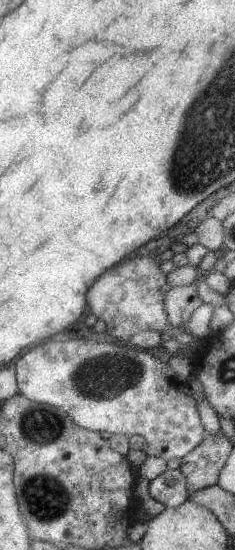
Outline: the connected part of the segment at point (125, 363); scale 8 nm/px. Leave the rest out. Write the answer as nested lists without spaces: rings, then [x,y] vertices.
[[[60,339],[48,341],[16,365],[21,393],[32,401],[44,402],[65,409],[82,427],[94,429],[106,435],[120,433],[126,436],[144,436],[149,446],[144,451],[148,457],[163,457],[168,461],[184,459],[207,437],[206,427],[194,397],[192,384],[182,379],[174,367],[154,357],[148,350],[135,345],[124,346],[116,343],[98,343],[90,339]]]

